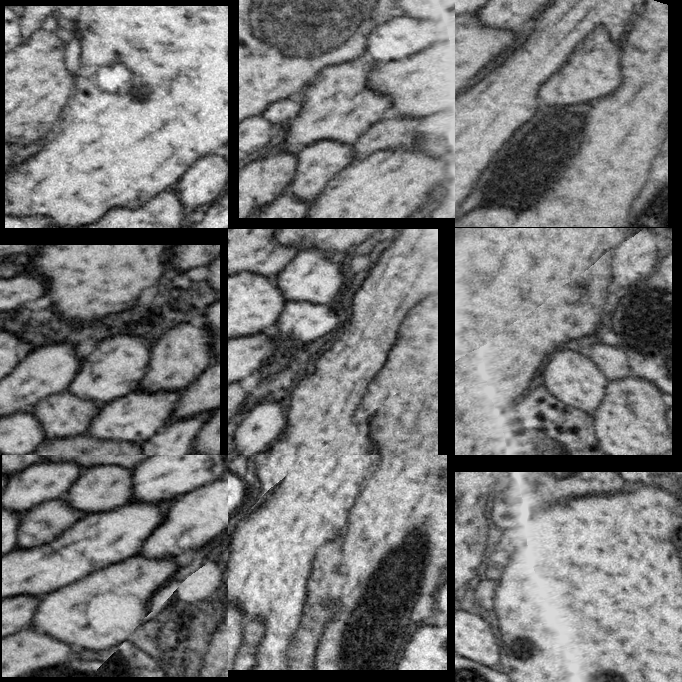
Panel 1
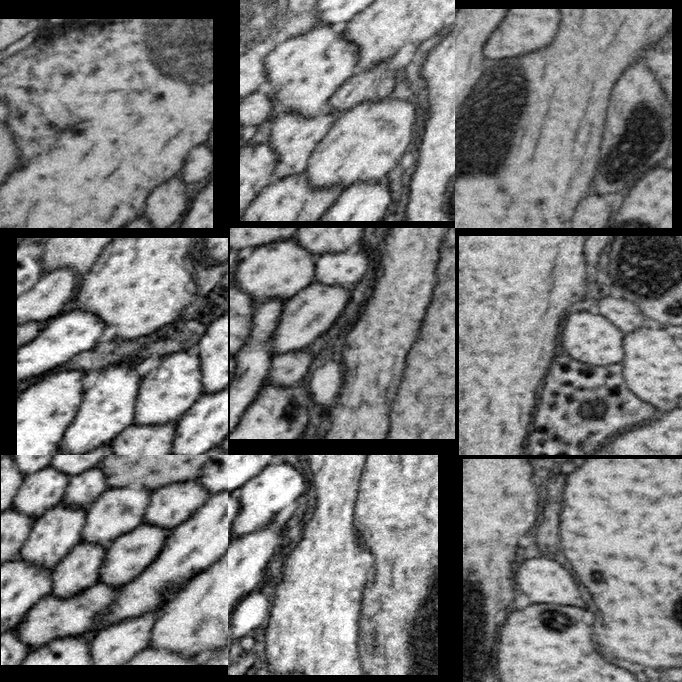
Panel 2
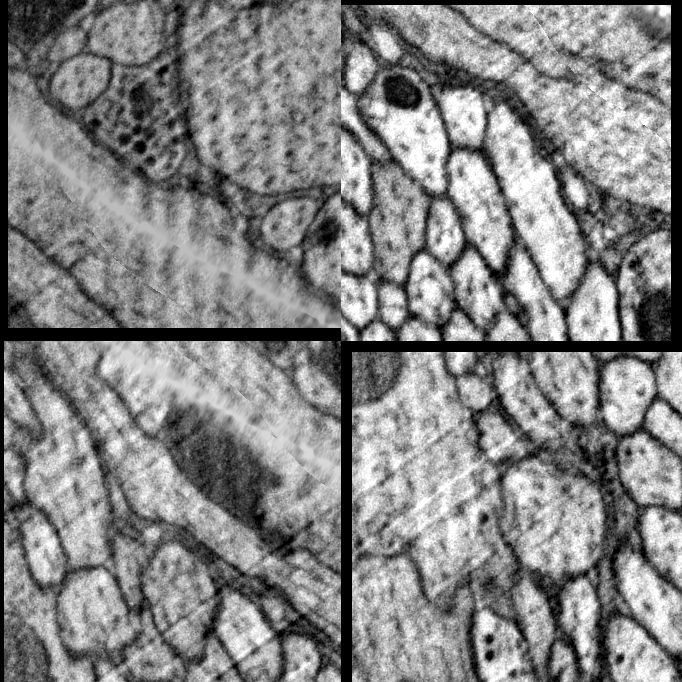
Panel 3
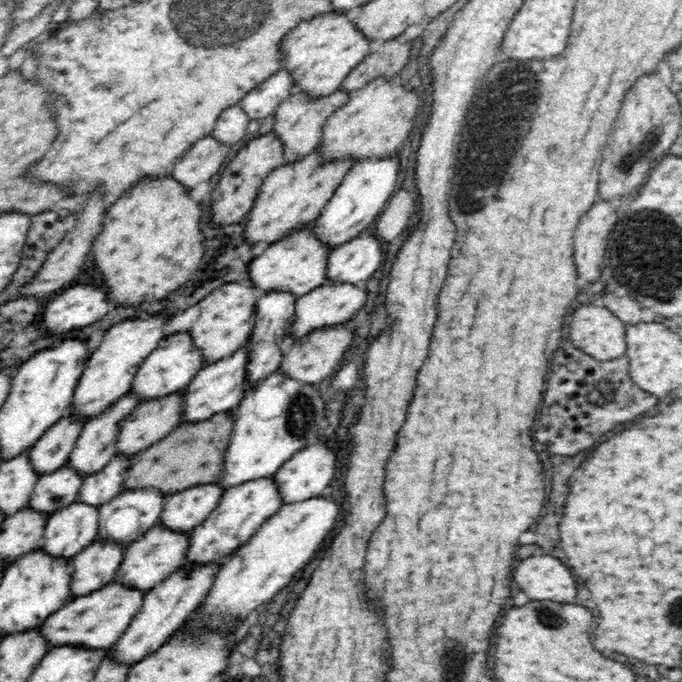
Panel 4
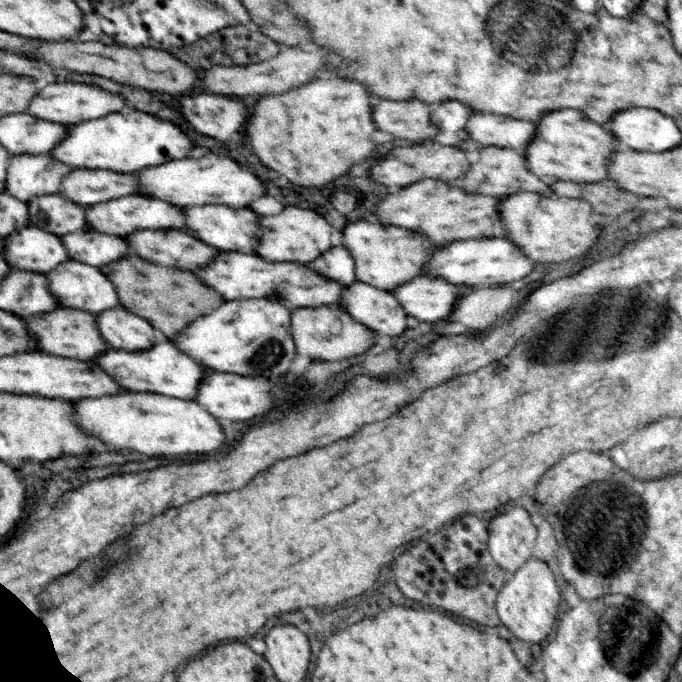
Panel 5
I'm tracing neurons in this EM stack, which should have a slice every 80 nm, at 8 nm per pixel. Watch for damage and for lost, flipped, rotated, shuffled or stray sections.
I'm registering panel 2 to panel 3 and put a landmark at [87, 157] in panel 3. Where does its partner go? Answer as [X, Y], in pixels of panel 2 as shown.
[531, 376]

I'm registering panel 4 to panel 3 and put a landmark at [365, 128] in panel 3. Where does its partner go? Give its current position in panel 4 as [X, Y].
[246, 401]

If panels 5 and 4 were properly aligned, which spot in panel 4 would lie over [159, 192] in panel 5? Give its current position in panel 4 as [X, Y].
[111, 388]

